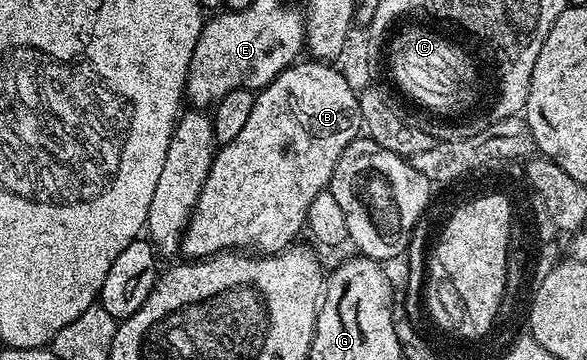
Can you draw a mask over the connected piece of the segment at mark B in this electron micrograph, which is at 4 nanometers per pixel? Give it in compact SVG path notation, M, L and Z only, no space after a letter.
M296 61L282 71L272 83L263 88L255 96L253 113L249 113L247 124L245 124L240 135L233 137L233 141L222 144L216 150L215 160L211 163L209 177L205 179L205 185L201 189L201 197L197 197L197 205L191 208L191 220L187 222L187 228L183 230L183 242L181 251L188 260L205 259L212 255L220 253L231 253L236 249L242 249L247 253L262 253L264 255L275 255L278 251L285 250L286 247L292 246L299 234L304 234L307 226L307 214L309 205L313 205L313 197L317 193L328 190L331 186L331 178L337 169L337 161L341 161L341 153L352 141L360 134L361 120L359 117L359 97L345 77L339 71L338 67L327 61Z

